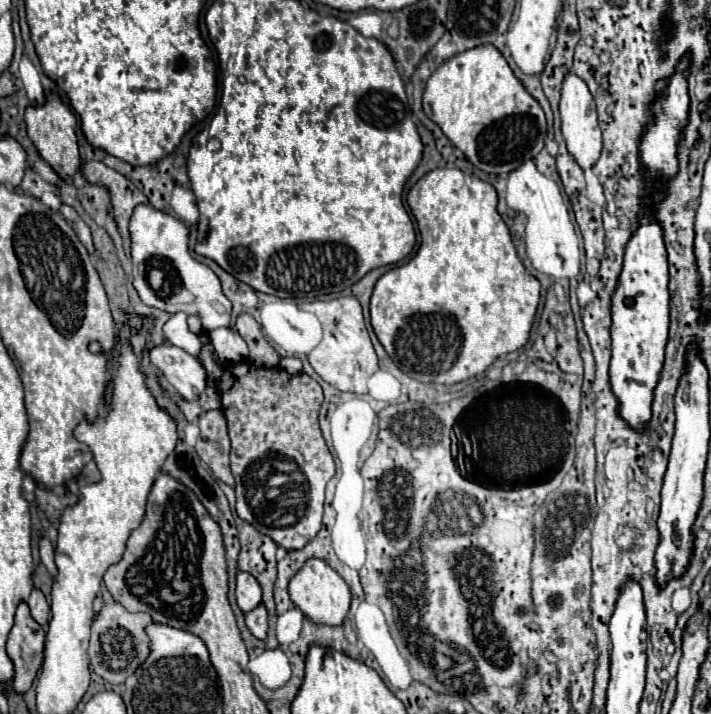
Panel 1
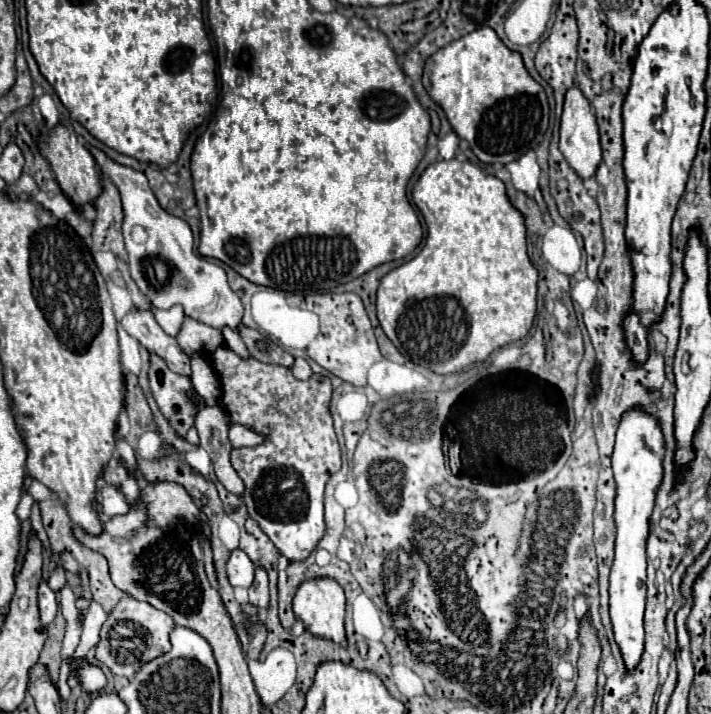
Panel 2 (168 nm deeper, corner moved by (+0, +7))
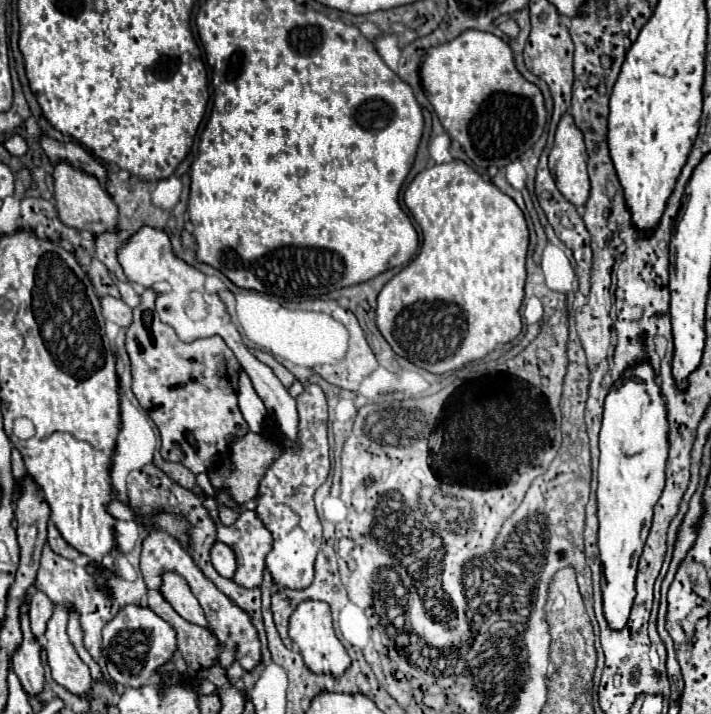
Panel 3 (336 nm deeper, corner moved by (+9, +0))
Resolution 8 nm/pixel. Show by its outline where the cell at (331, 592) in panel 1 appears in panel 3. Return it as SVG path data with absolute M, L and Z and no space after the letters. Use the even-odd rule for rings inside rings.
M305 601L295 609L295 613L289 619L289 637L297 645L307 669L313 673L325 673L325 675L339 679L351 665L351 659L343 643L337 639L333 631L329 605L323 601Z

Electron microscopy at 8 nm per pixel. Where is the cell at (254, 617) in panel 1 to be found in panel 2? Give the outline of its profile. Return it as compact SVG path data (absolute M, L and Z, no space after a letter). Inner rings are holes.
M256 568L256 578L254 584L248 588L250 604L258 608L258 612L268 610L268 576L262 572L262 568Z

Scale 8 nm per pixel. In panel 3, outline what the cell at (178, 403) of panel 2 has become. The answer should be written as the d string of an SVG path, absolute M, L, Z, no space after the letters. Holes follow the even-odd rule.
M145 289L141 293L141 301L133 309L133 321L125 333L125 349L131 361L133 393L139 405L155 421L159 429L163 459L185 465L193 475L207 473L215 467L221 467L229 459L231 439L243 437L249 431L249 425L245 423L237 405L241 365L235 359L233 351L217 335L211 339L197 339L193 343L183 343L173 331L173 327L161 323L161 319L157 319L157 313L151 311L151 297L157 297L153 289Z

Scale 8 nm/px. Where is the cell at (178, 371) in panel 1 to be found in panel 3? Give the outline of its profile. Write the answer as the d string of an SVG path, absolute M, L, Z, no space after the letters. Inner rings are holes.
M101 297L101 311L103 311L103 317L107 321L113 321L121 327L129 327L129 323L133 321L133 313L131 313L131 307L127 307L121 299L115 299L115 297Z

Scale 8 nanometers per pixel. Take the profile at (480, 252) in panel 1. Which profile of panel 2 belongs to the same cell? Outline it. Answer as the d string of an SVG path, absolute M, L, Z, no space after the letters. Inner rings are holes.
M456 158L452 160L440 160L430 164L424 174L420 176L420 180L414 184L412 188L412 202L418 206L418 210L424 216L426 228L428 228L428 236L426 242L422 246L422 250L408 262L404 262L402 266L390 270L378 286L378 300L376 300L376 308L378 308L378 320L380 326L384 330L384 334L392 340L392 344L400 350L400 354L404 358L408 358L414 364L426 366L436 374L452 374L452 372L460 372L462 368L474 364L474 362L482 362L486 360L494 350L516 342L520 338L524 338L534 322L536 316L536 284L538 284L538 272L534 268L534 264L530 262L528 254L526 254L526 226L524 226L524 218L522 214L510 204L508 196L506 196L506 188L502 184L502 180L498 180L496 176L486 174L480 166L470 164L470 162L460 162Z

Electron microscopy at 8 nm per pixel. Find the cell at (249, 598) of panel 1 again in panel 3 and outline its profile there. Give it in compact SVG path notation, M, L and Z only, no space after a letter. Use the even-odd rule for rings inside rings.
M215 541L211 545L211 563L217 573L225 575L227 579L233 577L233 567L237 567L237 563L233 563L233 551L221 541Z

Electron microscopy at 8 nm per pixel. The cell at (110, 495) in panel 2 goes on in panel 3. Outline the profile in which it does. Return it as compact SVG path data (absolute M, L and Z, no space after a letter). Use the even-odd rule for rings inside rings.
M115 499L115 501L111 501L111 505L109 505L109 513L111 513L115 519L125 519L125 521L135 519L135 515L133 515L131 507L127 507L127 505L119 505L119 501L117 501L117 499Z

